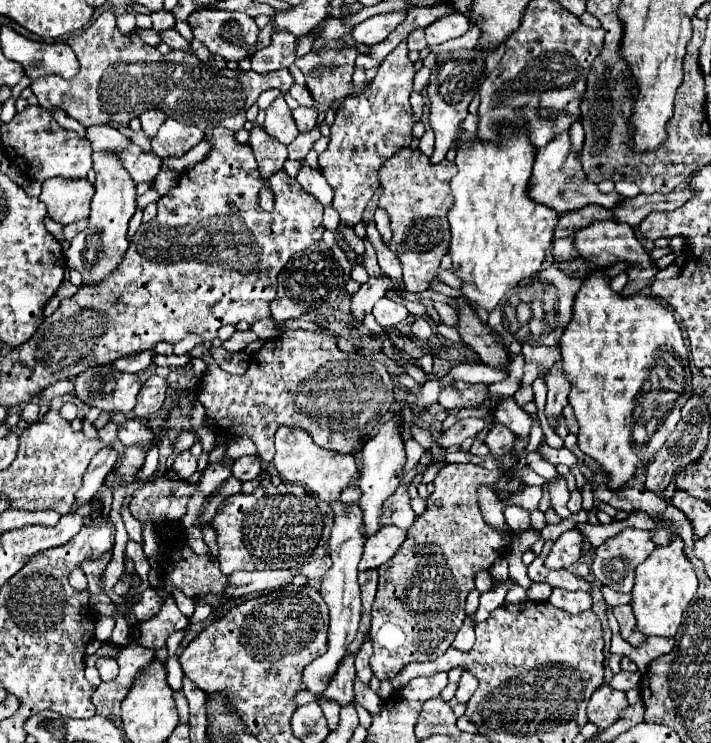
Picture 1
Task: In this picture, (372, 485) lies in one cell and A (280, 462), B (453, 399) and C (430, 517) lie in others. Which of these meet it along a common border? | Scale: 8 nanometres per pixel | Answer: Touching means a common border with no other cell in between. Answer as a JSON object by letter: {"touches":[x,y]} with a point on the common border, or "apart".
{"A":{"touches":[359,465]},"B":"apart","C":"apart"}

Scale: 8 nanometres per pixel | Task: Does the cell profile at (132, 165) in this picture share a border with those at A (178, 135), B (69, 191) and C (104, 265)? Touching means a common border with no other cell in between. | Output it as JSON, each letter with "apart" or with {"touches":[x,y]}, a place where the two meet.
{"A":{"touches":[155,154]},"B":"apart","C":{"touches":[125,169]}}

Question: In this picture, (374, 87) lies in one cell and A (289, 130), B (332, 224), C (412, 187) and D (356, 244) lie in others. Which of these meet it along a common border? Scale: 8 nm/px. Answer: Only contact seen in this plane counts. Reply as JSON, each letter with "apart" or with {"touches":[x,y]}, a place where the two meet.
{"A":"apart","B":{"touches":[337,213]},"C":{"touches":[385,162]},"D":{"touches":[346,225]}}

